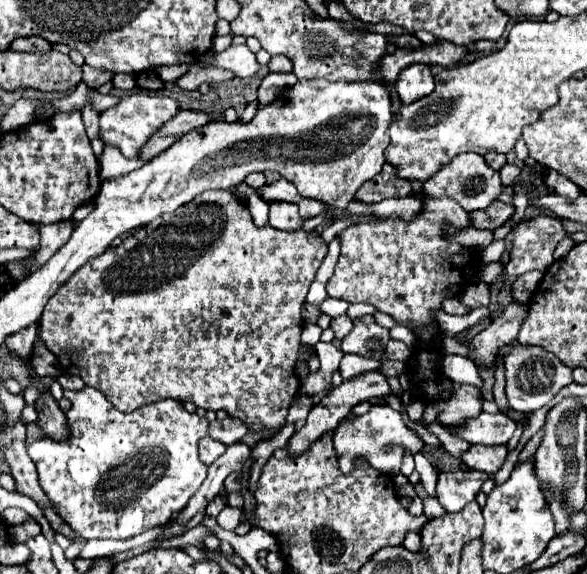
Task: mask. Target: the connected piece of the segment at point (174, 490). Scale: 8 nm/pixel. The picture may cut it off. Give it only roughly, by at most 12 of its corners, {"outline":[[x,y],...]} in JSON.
{"outline":[[64,390],[68,440],[28,446],[82,538],[170,522],[206,480],[176,400],[130,414]]}

